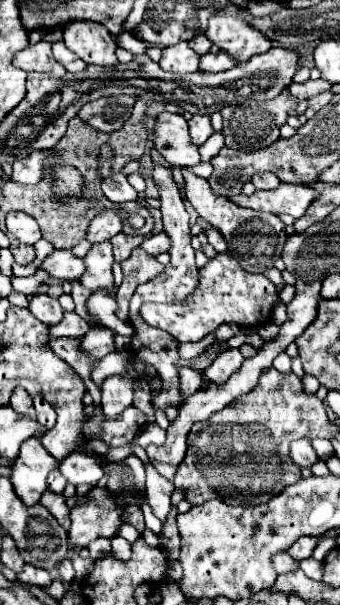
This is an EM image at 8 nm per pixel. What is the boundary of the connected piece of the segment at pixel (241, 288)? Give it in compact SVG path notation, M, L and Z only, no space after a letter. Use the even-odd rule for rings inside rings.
M229 252L217 254L199 270L195 292L179 304L143 304L141 318L161 330L167 330L175 340L203 340L223 322L237 326L261 326L271 320L273 308L279 304L279 292L263 274L245 272Z

